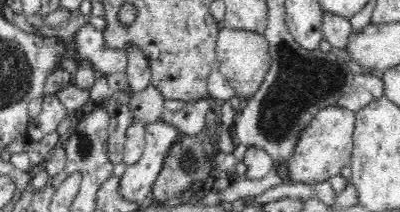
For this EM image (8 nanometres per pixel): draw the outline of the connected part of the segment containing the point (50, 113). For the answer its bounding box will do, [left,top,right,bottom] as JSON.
[27,93,69,141]

